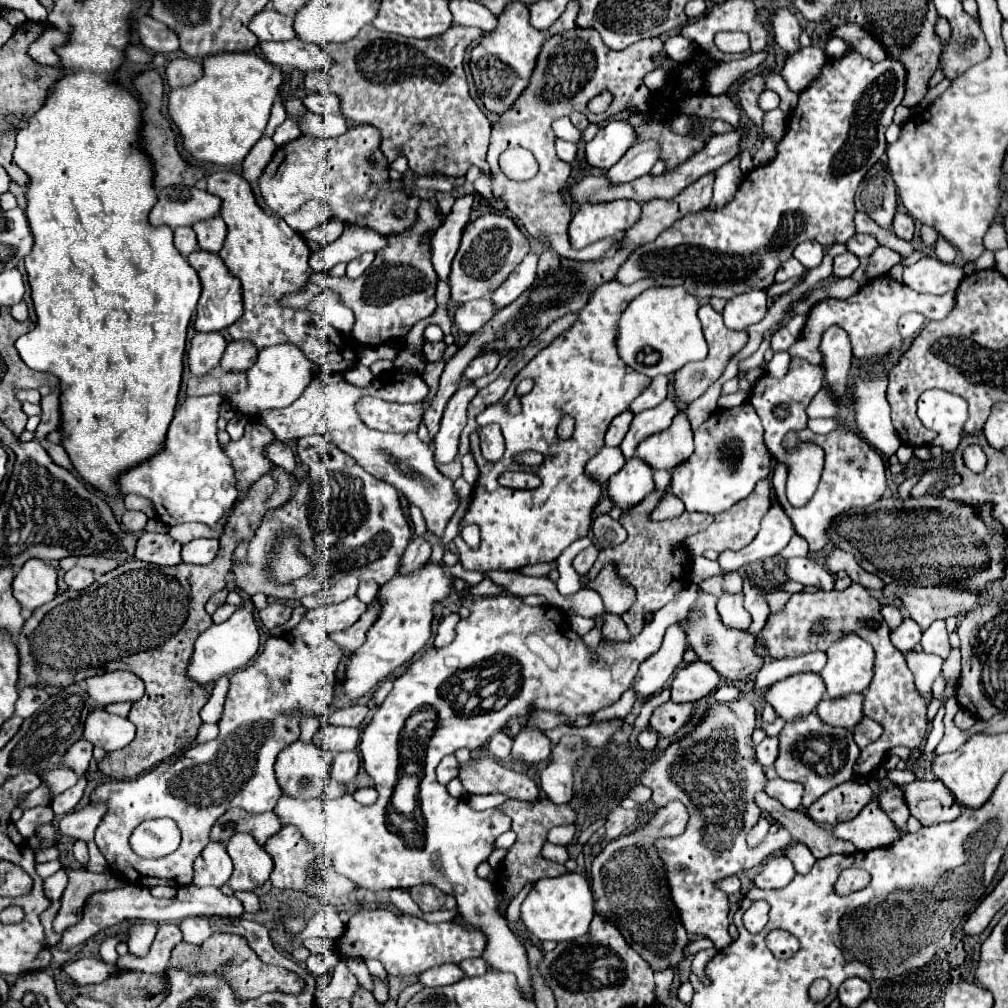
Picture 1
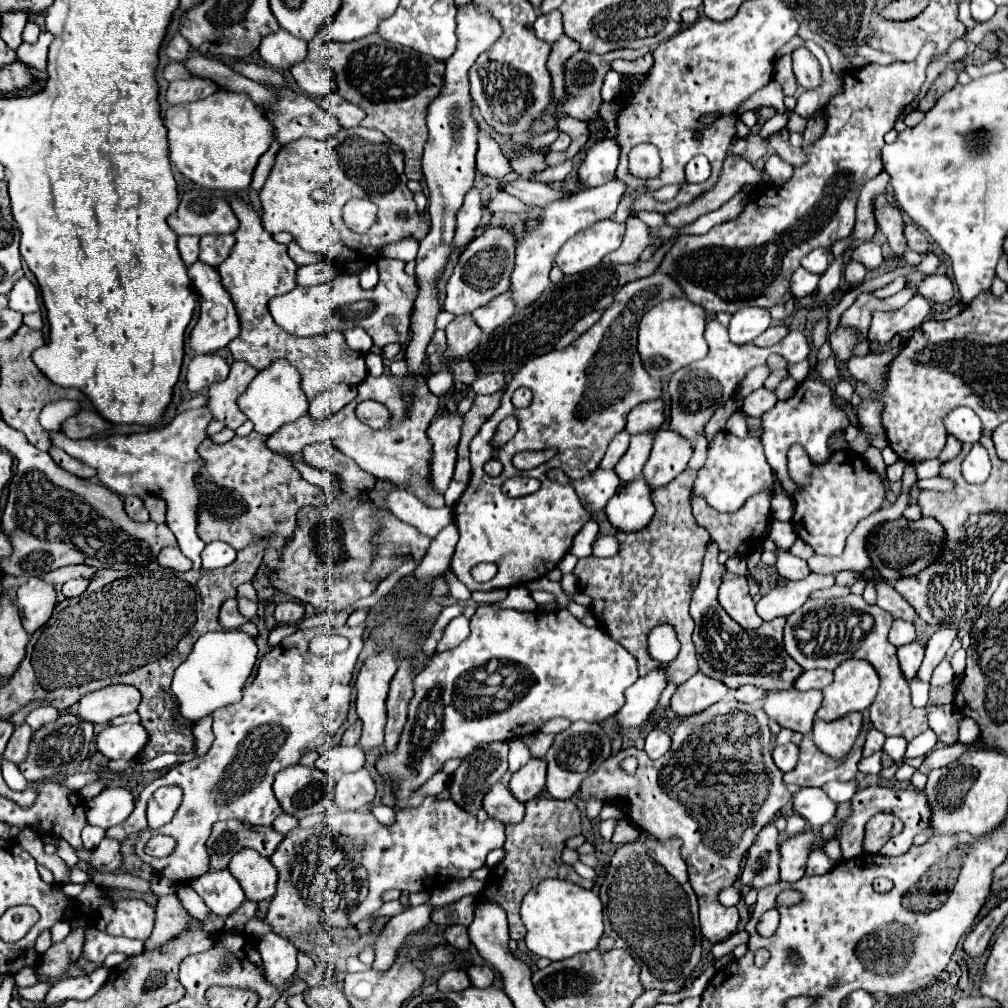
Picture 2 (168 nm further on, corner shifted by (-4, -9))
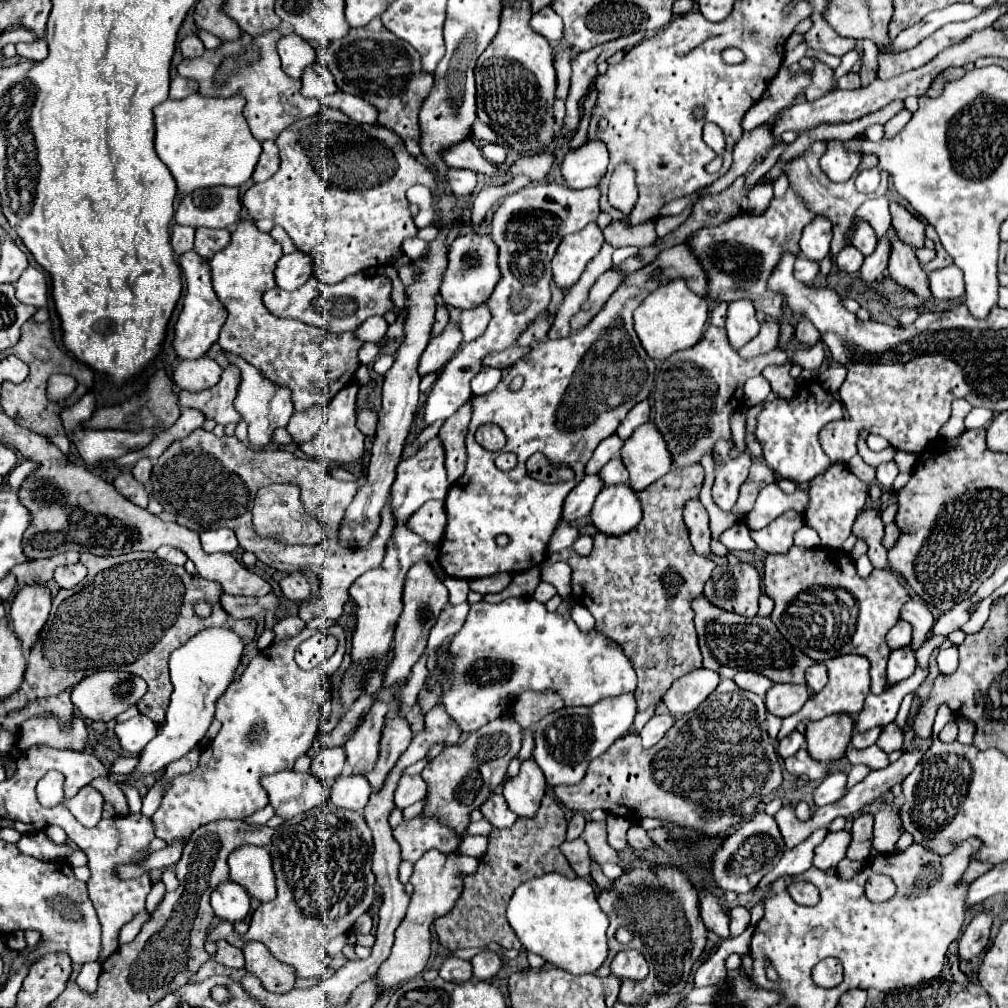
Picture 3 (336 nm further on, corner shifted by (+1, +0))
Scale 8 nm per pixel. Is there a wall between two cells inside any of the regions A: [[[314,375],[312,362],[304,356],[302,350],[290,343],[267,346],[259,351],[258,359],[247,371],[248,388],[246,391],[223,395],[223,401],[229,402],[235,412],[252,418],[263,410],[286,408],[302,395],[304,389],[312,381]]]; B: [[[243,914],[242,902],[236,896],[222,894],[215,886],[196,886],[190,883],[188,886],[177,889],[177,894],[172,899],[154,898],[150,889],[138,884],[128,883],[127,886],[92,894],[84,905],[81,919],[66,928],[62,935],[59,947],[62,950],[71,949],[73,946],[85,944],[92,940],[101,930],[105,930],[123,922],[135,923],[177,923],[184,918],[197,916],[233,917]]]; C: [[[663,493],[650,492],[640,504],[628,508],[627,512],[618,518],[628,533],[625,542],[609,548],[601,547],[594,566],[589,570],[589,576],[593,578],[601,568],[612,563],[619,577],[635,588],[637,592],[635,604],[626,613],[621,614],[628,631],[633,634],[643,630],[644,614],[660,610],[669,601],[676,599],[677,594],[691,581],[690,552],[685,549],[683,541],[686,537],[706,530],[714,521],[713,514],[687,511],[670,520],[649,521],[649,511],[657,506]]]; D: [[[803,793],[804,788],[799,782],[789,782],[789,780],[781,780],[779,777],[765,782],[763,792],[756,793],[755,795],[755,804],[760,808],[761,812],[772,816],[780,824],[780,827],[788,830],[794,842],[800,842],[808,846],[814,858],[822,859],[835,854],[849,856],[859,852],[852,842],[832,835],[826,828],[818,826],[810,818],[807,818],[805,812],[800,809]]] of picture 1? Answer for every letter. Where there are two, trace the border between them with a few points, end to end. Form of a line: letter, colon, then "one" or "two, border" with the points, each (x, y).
A: one
B: one
C: one
D: two, border (763, 790), (781, 805), (792, 809), (799, 809)

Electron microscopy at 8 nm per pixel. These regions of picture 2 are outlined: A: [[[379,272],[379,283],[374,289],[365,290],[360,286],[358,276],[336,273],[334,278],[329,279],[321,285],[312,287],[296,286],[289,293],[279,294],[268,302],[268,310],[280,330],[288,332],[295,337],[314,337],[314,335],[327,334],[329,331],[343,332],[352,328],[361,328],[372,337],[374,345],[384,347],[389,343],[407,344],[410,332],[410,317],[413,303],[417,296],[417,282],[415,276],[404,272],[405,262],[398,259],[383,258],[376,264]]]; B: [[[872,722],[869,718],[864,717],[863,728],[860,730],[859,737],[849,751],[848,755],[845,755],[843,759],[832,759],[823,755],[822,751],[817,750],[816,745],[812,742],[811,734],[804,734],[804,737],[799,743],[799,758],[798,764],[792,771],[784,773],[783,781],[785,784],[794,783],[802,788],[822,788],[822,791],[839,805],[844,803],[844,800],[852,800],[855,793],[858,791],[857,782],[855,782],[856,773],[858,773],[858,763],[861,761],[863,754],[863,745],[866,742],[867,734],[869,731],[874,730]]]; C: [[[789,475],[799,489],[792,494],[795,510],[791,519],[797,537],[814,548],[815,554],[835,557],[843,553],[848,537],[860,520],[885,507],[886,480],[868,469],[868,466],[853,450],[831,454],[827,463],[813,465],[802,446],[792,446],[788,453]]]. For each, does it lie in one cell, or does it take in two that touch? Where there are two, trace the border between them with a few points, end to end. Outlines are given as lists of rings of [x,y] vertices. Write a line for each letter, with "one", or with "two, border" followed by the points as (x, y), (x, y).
A: one
B: two, border (853, 780), (832, 780), (826, 782), (821, 787)
C: one

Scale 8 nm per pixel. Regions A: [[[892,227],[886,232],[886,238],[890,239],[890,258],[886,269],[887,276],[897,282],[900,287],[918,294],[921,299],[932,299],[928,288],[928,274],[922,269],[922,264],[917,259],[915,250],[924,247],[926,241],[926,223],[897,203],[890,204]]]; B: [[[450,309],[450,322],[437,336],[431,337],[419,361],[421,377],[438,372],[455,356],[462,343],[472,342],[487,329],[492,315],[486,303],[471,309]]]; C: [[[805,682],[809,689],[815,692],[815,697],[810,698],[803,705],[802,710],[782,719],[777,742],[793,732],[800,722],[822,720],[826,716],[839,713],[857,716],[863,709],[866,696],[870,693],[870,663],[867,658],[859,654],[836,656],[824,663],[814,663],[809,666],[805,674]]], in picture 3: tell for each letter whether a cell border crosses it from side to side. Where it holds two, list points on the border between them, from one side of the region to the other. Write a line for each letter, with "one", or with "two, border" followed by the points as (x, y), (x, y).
A: two, border (892, 227), (896, 234), (914, 250)
B: two, border (450, 322), (459, 329), (464, 342)
C: two, border (824, 663), (827, 670), (827, 681), (815, 693)

